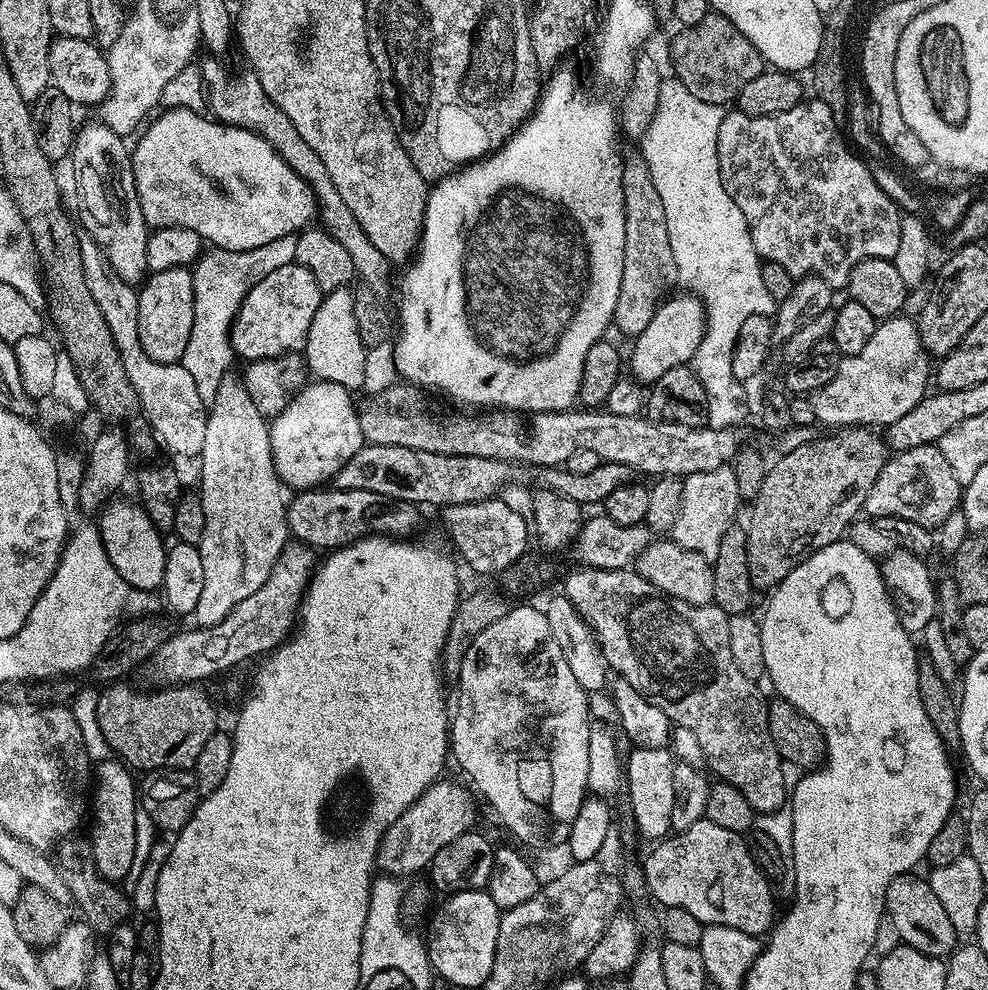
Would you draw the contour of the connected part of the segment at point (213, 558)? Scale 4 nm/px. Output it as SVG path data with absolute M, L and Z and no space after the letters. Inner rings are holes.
M229 374L218 386L218 394L214 394L214 402L207 405L208 421L206 422L206 442L202 442L202 450L198 457L200 463L200 485L198 491L202 510L206 514L206 530L202 530L202 538L198 551L202 554L202 598L198 598L198 606L194 613L195 623L202 628L220 624L222 618L238 606L274 570L274 562L278 562L285 545L289 543L288 506L280 505L280 499L286 495L286 485L280 481L276 472L274 458L270 450L269 423L254 406L250 394L246 394L243 379Z

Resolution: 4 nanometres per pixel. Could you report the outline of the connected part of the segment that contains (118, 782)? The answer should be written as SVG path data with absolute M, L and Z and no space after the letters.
M109 758L97 763L92 780L94 822L88 841L94 850L99 874L113 882L122 882L136 864L138 788L131 775L131 769L123 761Z

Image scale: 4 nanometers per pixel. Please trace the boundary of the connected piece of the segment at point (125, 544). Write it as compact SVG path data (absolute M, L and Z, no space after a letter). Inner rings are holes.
M109 499L98 516L100 537L104 543L106 554L120 572L120 576L132 588L141 591L156 590L163 585L164 571L168 548L164 544L165 537L153 526L150 518L144 513L139 503L128 500Z

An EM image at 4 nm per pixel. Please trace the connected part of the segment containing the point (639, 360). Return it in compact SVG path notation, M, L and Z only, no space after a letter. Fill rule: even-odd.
M691 294L673 295L661 304L650 318L646 330L634 338L631 375L645 386L651 386L668 370L682 367L691 361L692 355L704 337L704 306Z

